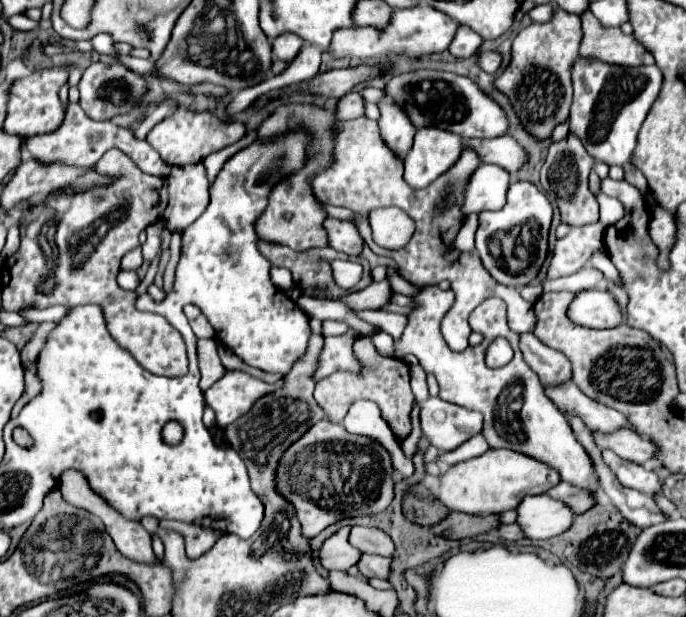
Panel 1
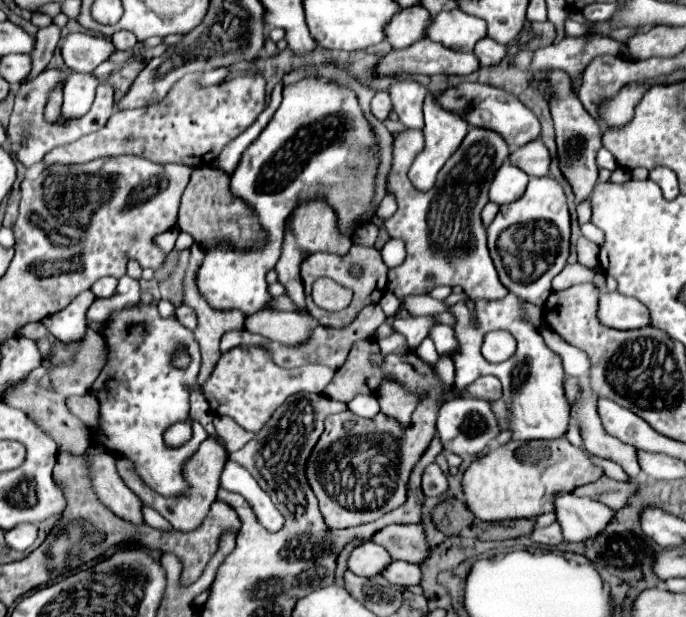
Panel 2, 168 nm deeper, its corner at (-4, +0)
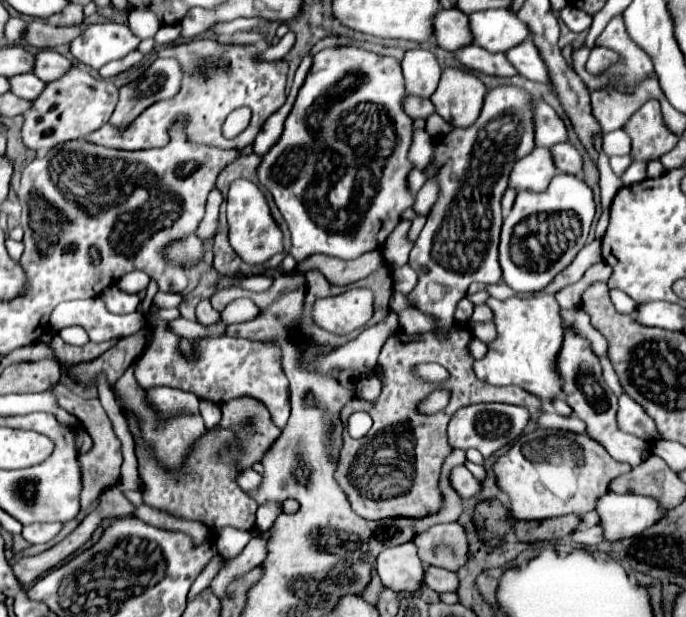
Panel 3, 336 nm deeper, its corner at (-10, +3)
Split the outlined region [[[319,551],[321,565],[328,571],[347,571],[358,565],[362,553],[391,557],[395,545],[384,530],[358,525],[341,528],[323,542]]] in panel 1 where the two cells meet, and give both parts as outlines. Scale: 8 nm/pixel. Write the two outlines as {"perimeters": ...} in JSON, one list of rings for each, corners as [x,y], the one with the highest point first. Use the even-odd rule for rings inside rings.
{"perimeters":[[[[353,526],[349,541],[363,554],[391,557],[395,553],[392,537],[377,527]]],[[[343,527],[320,547],[319,560],[328,571],[347,571],[358,565],[363,552],[349,541],[350,532],[351,527]]]]}

